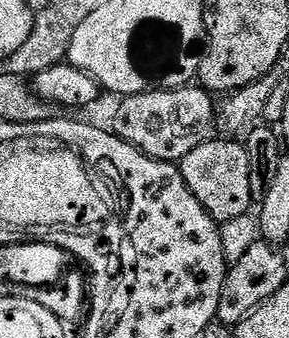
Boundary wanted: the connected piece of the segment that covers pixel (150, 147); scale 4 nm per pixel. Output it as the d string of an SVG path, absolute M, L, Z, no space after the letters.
M197 84L180 86L178 90L149 90L145 94L130 94L120 99L121 107L111 126L119 137L140 148L147 156L177 164L187 156L187 152L210 141L213 98L210 91Z

